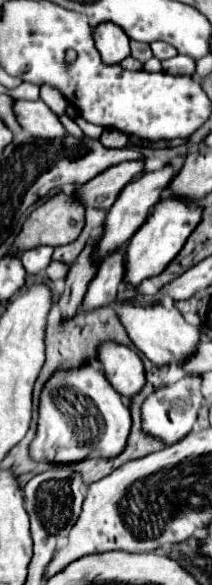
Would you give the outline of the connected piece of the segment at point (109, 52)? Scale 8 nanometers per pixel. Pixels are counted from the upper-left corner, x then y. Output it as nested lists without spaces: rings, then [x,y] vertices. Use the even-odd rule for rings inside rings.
[[[99,23],[93,31],[93,39],[103,63],[121,63],[129,55],[129,37],[115,23]]]

